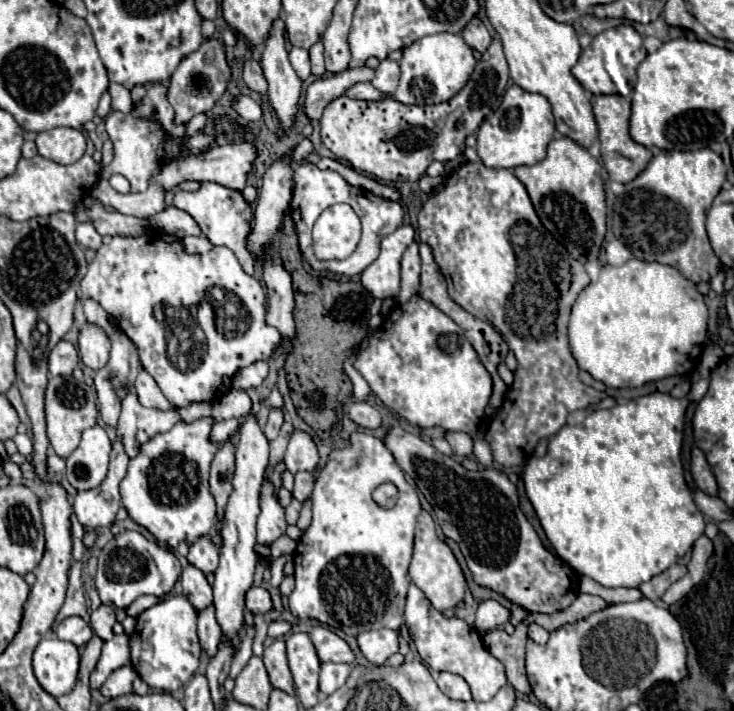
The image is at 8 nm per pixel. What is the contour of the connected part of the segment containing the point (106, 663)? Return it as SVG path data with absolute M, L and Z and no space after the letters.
M116 634L112 640L104 642L102 646L102 656L90 674L90 688L98 690L110 672L114 672L120 666L130 664L130 648L128 648L128 636L126 634Z

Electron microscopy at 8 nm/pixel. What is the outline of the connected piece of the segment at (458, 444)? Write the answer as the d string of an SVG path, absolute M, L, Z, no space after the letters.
M446 432L444 438L448 440L448 444L452 446L452 452L454 452L458 458L472 456L474 442L470 434L466 432Z

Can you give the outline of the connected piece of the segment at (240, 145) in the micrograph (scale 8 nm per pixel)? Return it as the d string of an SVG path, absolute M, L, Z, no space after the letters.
M236 140L236 142L228 142L228 144L220 144L220 146L214 144L208 152L204 152L200 156L186 156L184 160L172 160L172 164L168 164L168 162L158 164L156 172L152 172L152 184L160 184L160 188L164 188L164 192L170 192L186 180L208 180L208 182L216 182L216 184L222 184L232 190L244 190L246 176L252 168L254 160L256 160L256 148L254 148L254 144L250 144L246 140Z

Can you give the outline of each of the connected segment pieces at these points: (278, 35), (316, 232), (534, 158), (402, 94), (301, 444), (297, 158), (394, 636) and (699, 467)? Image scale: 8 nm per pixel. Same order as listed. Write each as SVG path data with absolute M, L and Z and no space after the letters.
M276 20L262 52L262 68L268 80L270 106L280 120L280 128L290 132L298 114L298 100L302 82L290 66L288 52L284 50L284 22Z
M348 204L326 208L314 224L312 248L318 260L344 260L360 242L360 218Z
M510 86L502 98L502 104L498 110L484 120L484 124L478 130L478 144L476 152L484 166L488 168L516 168L522 164L538 164L546 156L546 146L554 138L554 116L550 102L540 96L522 90L520 86Z
M440 32L434 36L424 36L412 42L408 48L404 48L404 56L400 60L402 76L394 98L404 104L416 106L446 102L464 88L474 70L474 64L476 60L472 56L472 48L468 48L460 34Z
M294 430L294 434L290 436L286 454L284 454L286 468L292 474L296 474L300 470L312 472L318 466L318 460L320 460L320 456L318 456L318 448L316 448L312 436L308 432Z
M304 138L304 140L296 146L296 150L294 150L294 154L292 154L292 162L302 162L310 152L312 152L312 142L310 142L308 138Z
M390 628L362 632L358 634L358 646L370 664L382 666L392 654L398 652L398 632Z
M694 446L692 448L692 464L690 464L690 472L694 476L694 482L698 484L698 488L710 496L716 496L718 494L718 484L712 476L712 470L708 468L708 462L706 462L706 456L704 452Z

